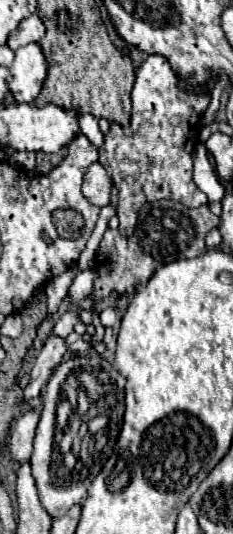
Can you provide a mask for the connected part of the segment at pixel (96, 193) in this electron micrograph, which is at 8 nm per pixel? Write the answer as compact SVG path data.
M92 163L88 167L88 173L84 175L84 185L82 185L84 197L98 207L108 205L110 203L110 187L112 187L112 183L110 183L106 169L100 163Z

